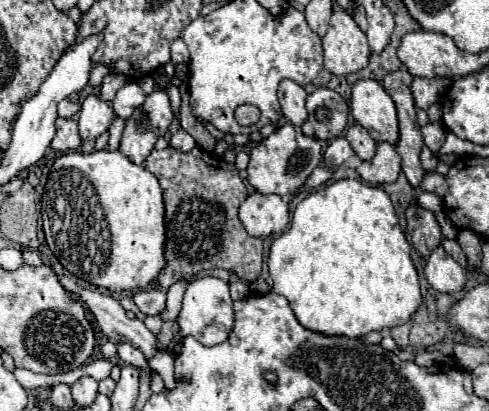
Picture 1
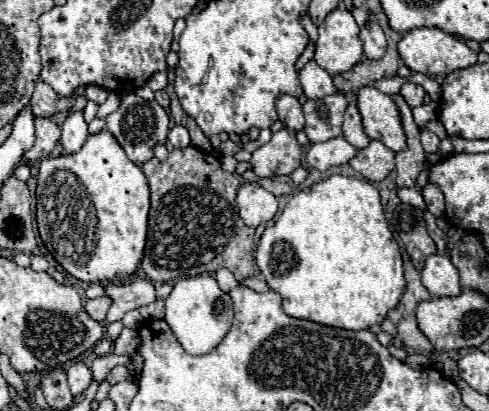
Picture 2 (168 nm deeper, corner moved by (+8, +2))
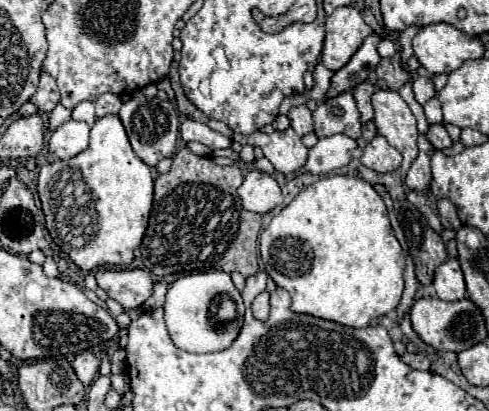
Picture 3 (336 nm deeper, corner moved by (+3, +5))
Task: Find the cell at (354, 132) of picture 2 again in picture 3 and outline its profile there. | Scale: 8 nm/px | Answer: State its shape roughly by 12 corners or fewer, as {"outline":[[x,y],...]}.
{"outline":[[365,81],[353,89],[361,123],[373,121],[371,95],[375,85]]}

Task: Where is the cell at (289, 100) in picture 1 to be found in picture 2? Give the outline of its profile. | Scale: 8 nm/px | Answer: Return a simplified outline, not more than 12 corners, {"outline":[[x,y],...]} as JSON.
{"outline":[[284,94],[276,100],[286,128],[304,128],[302,104]]}

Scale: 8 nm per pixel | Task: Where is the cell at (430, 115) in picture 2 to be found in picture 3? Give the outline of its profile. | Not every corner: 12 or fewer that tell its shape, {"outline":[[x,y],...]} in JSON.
{"outline":[[433,97],[425,107],[427,121],[443,123],[441,101]]}

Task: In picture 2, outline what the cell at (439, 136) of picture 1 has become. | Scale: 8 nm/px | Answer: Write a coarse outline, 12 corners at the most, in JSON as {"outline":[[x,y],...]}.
{"outline":[[422,130],[424,152],[438,152],[440,138]]}

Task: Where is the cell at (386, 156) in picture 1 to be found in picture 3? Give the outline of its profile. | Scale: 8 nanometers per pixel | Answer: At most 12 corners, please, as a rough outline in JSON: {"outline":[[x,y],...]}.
{"outline":[[385,137],[367,143],[361,163],[377,173],[401,165],[401,153]]}

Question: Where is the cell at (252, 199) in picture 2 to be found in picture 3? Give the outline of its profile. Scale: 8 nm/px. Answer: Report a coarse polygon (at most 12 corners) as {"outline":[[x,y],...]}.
{"outline":[[257,169],[237,189],[243,207],[259,215],[283,201],[277,181]]}

